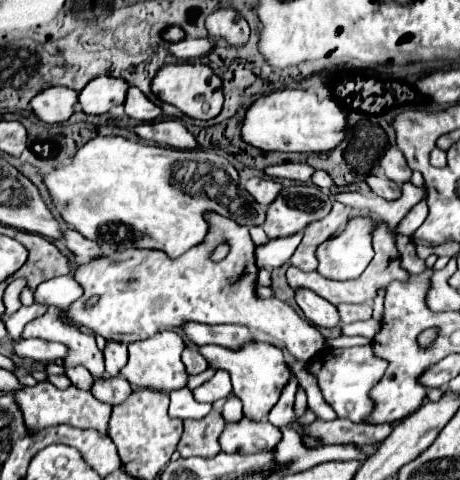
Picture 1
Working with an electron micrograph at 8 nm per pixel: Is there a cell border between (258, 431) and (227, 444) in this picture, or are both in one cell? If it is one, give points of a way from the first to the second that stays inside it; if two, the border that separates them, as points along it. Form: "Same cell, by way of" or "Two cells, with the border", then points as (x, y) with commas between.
Same cell, by way of (243, 434)

